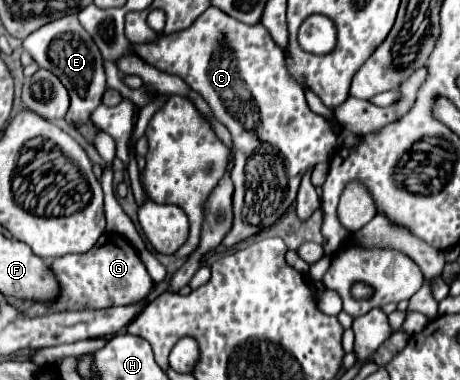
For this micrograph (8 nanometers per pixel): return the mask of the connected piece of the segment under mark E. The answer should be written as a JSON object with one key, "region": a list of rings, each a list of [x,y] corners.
{"region":[[[60,17],[52,23],[46,23],[38,31],[34,31],[26,41],[24,49],[32,55],[32,59],[42,67],[52,71],[70,91],[70,109],[66,113],[66,121],[72,127],[80,127],[90,123],[90,113],[102,103],[102,95],[106,87],[104,75],[104,59],[94,43],[94,39],[84,31],[76,17]]]}

